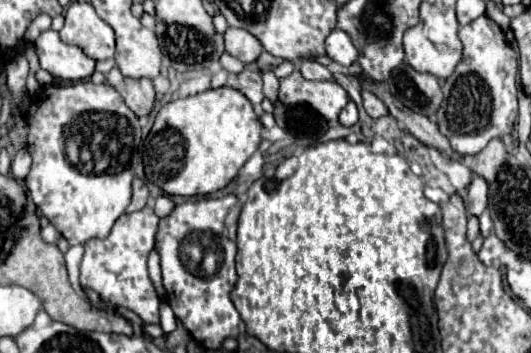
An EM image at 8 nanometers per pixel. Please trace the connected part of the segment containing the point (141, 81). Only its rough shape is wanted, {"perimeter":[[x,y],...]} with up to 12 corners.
{"perimeter":[[117,68],[107,82],[137,114],[151,112],[155,90],[149,78],[125,78]]}

